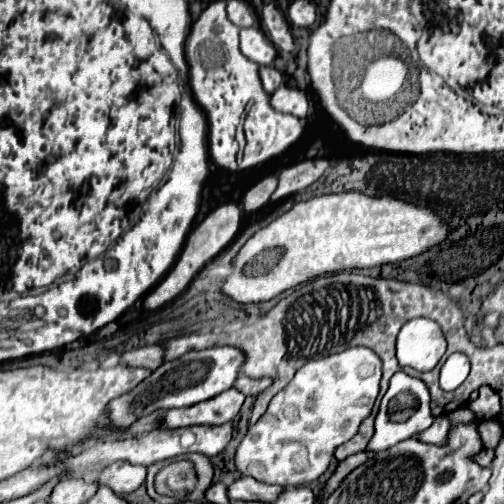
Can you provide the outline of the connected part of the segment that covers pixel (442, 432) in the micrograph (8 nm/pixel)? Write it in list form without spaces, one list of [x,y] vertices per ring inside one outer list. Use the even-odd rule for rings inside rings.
[[[440,416],[434,420],[434,424],[430,428],[426,428],[424,432],[418,434],[418,438],[422,442],[432,442],[432,444],[444,444],[446,442],[446,434],[450,428],[450,420],[448,416]]]

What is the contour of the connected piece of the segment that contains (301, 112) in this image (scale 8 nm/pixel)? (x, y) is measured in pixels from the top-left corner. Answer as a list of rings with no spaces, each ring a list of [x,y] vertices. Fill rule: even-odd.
[[[280,86],[270,96],[270,104],[274,110],[284,112],[284,114],[292,114],[300,120],[306,116],[306,110],[308,110],[308,100],[306,100],[304,92],[294,90],[294,88],[286,88],[286,86]]]

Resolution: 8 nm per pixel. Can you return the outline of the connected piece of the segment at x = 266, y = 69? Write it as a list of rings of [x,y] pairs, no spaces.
[[[260,66],[260,80],[266,94],[272,94],[282,84],[282,74],[274,66]]]

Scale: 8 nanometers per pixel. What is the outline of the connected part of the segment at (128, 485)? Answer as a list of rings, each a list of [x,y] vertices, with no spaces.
[[[118,460],[116,464],[110,464],[102,470],[98,484],[106,484],[116,494],[128,494],[138,490],[146,480],[146,468],[138,464],[128,464],[124,460]]]

